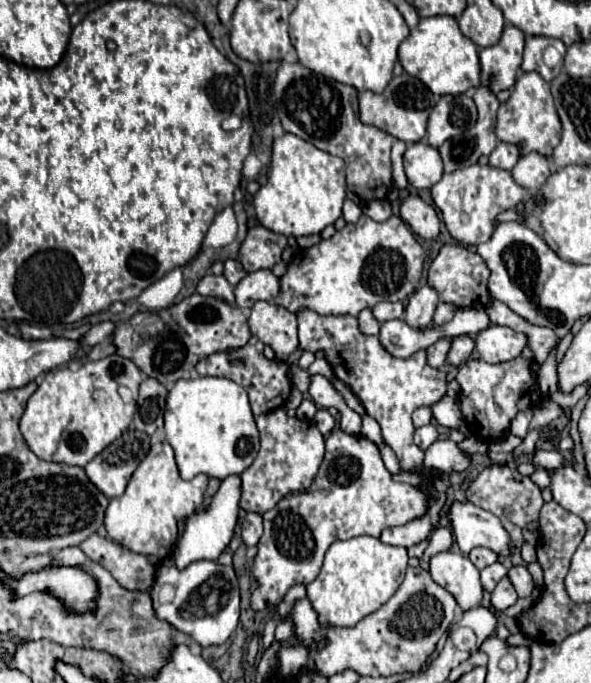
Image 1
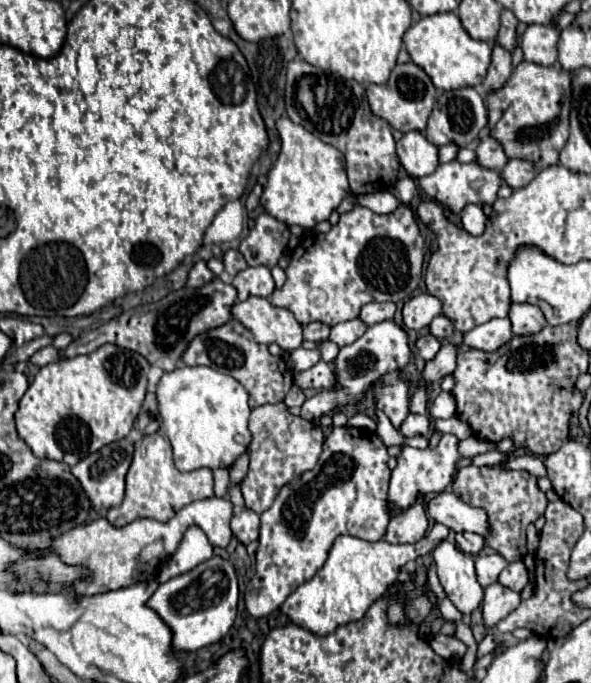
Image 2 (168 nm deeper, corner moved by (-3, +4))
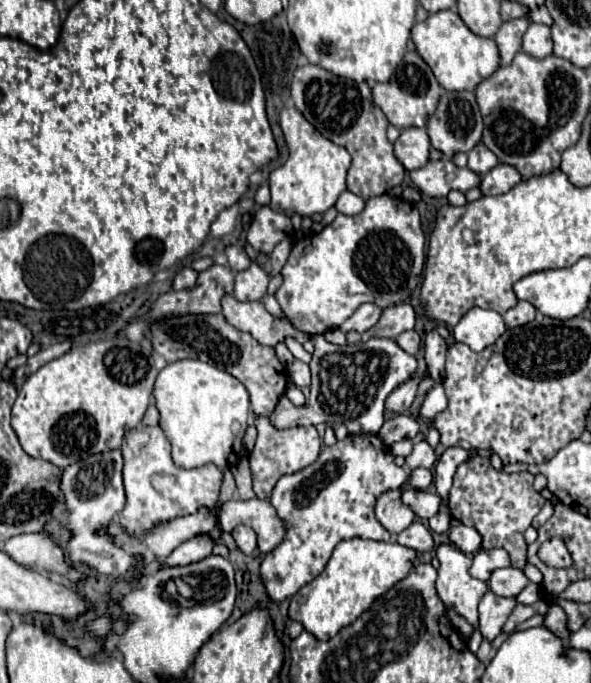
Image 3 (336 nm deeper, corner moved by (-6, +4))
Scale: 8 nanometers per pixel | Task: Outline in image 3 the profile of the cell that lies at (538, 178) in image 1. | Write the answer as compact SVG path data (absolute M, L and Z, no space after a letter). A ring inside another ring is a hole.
M499 163L495 169L491 169L487 175L483 175L483 181L479 189L483 195L501 195L513 189L517 183L521 183L523 177L513 165L503 165Z

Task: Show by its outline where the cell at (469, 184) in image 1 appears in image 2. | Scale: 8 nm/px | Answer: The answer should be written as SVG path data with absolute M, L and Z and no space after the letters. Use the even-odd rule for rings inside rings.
M450 161L450 163L438 165L432 175L426 175L426 177L418 179L418 183L428 197L432 197L438 203L450 207L454 213L460 213L462 207L468 205L468 203L476 203L476 205L488 203L488 205L492 205L496 201L496 193L502 185L502 179L500 179L500 173L490 171L490 169L480 169L480 165L476 165L476 163Z

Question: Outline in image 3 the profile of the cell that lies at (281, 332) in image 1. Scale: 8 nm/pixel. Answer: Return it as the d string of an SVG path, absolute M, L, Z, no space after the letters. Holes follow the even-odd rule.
M233 295L223 297L223 311L225 319L237 327L239 331L247 331L257 339L261 345L275 347L277 343L285 339L297 339L299 343L305 343L309 337L295 329L287 319L273 317L261 301L237 301Z

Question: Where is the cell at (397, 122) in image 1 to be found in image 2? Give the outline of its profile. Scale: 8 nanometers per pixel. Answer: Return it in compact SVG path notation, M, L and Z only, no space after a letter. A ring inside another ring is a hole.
M408 61L404 65L396 65L390 73L390 79L384 85L368 85L366 89L370 109L376 117L382 117L390 123L392 129L398 129L402 133L408 133L412 129L424 131L430 111L436 103L436 87L430 81L430 77L420 69L416 63Z

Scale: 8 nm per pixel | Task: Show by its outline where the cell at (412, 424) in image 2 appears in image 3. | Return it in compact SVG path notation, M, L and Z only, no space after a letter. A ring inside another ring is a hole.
M405 413L405 415L395 415L393 419L387 419L377 435L383 439L385 445L391 445L401 439L415 439L417 433L419 433L417 419Z

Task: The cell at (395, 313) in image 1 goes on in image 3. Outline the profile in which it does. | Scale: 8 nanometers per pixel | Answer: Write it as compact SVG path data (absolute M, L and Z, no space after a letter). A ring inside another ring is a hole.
M363 303L343 325L341 325L341 331L347 333L351 329L359 331L359 333L365 333L369 329L375 327L375 321L379 321L379 313L383 313L381 307L377 305L371 305L371 303Z

